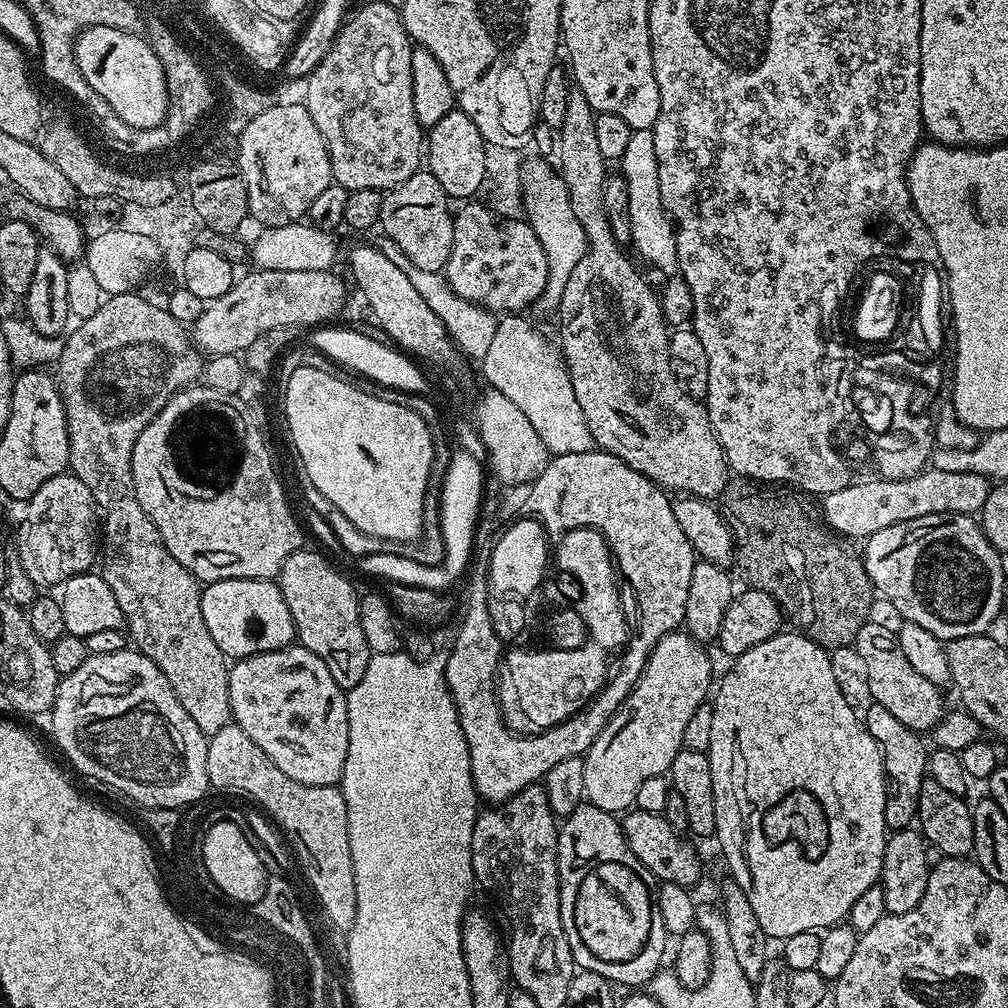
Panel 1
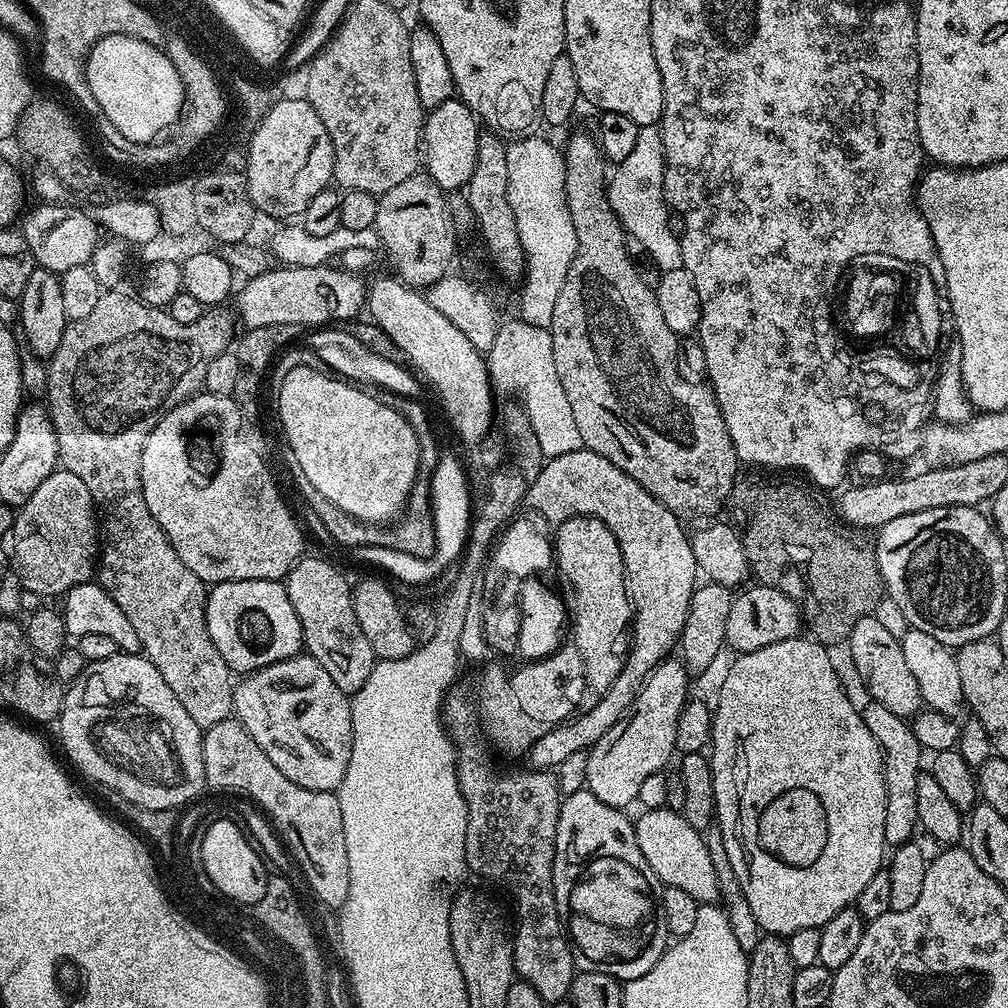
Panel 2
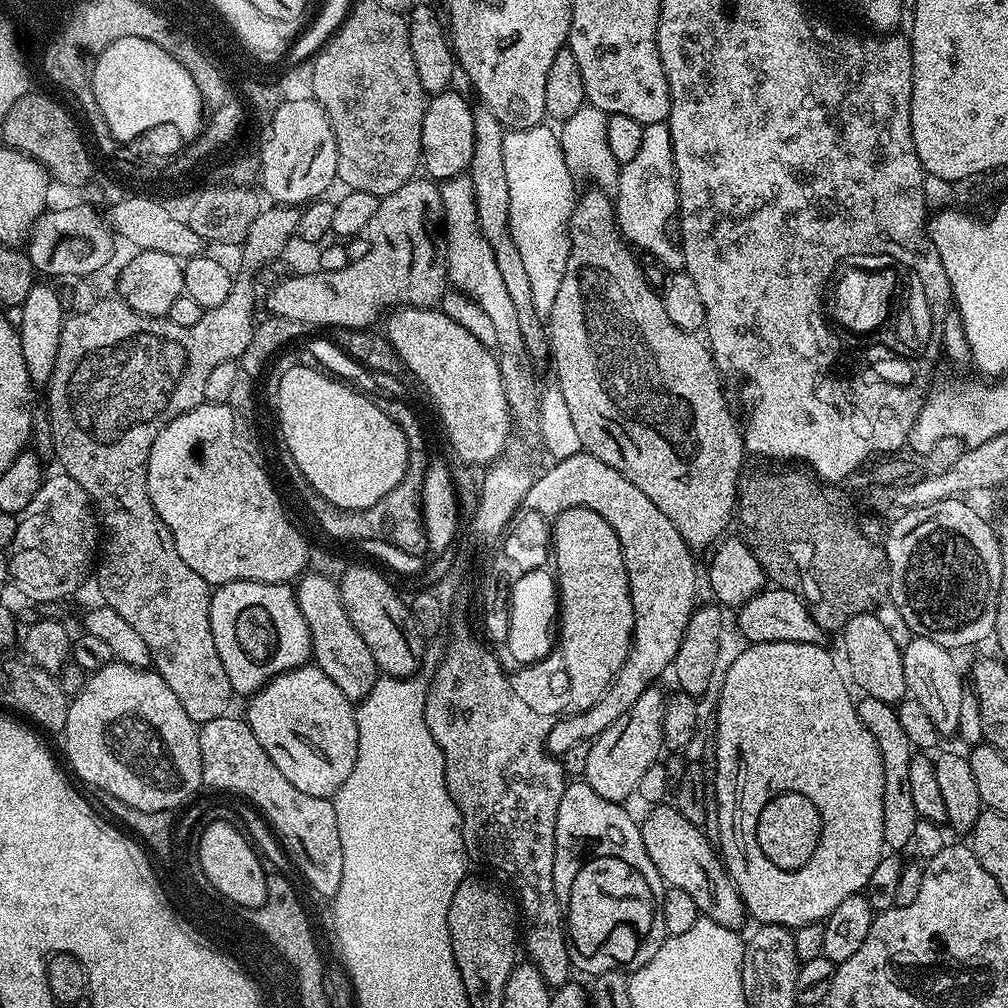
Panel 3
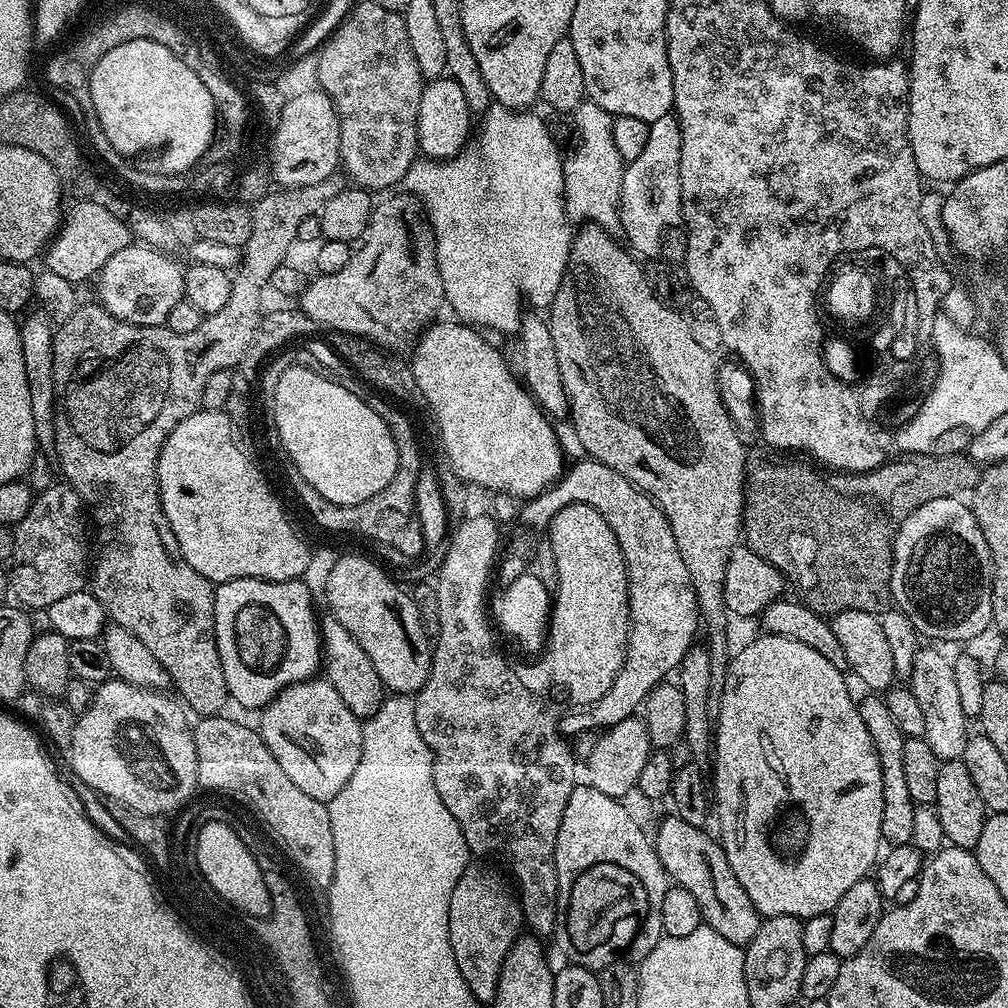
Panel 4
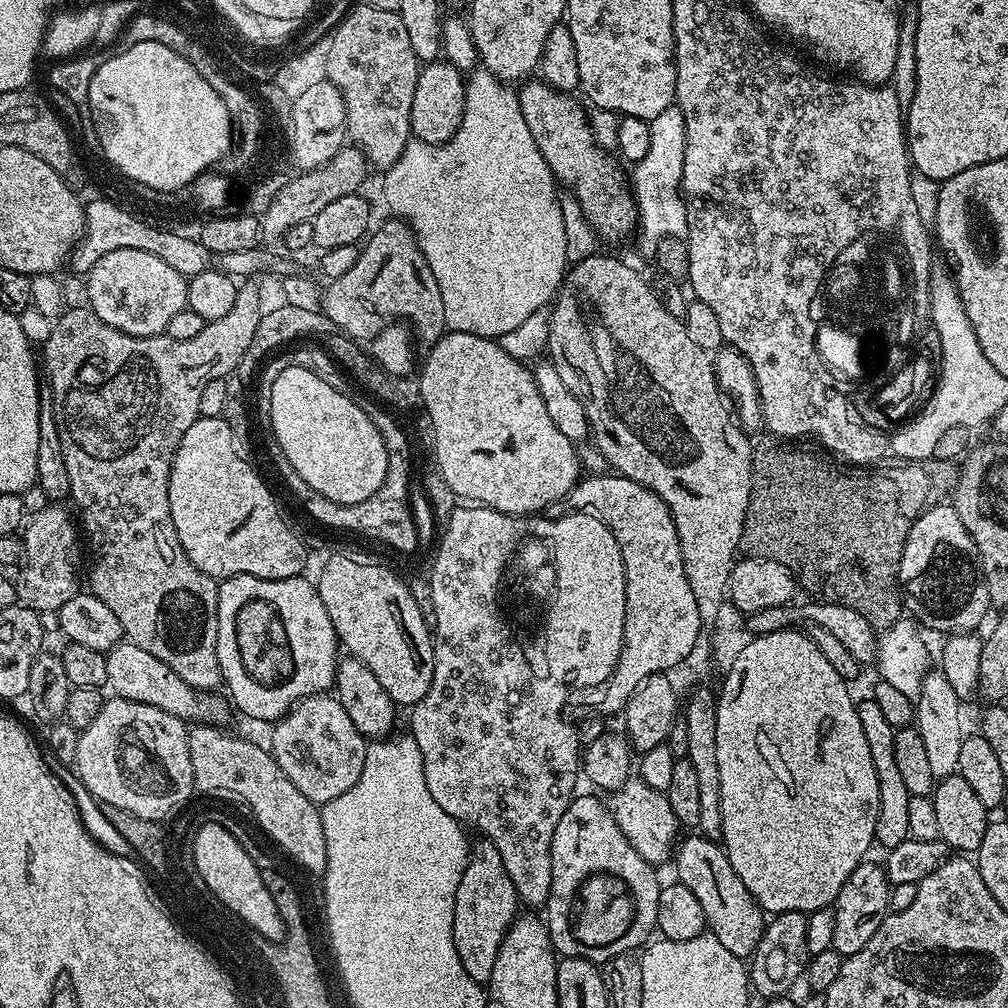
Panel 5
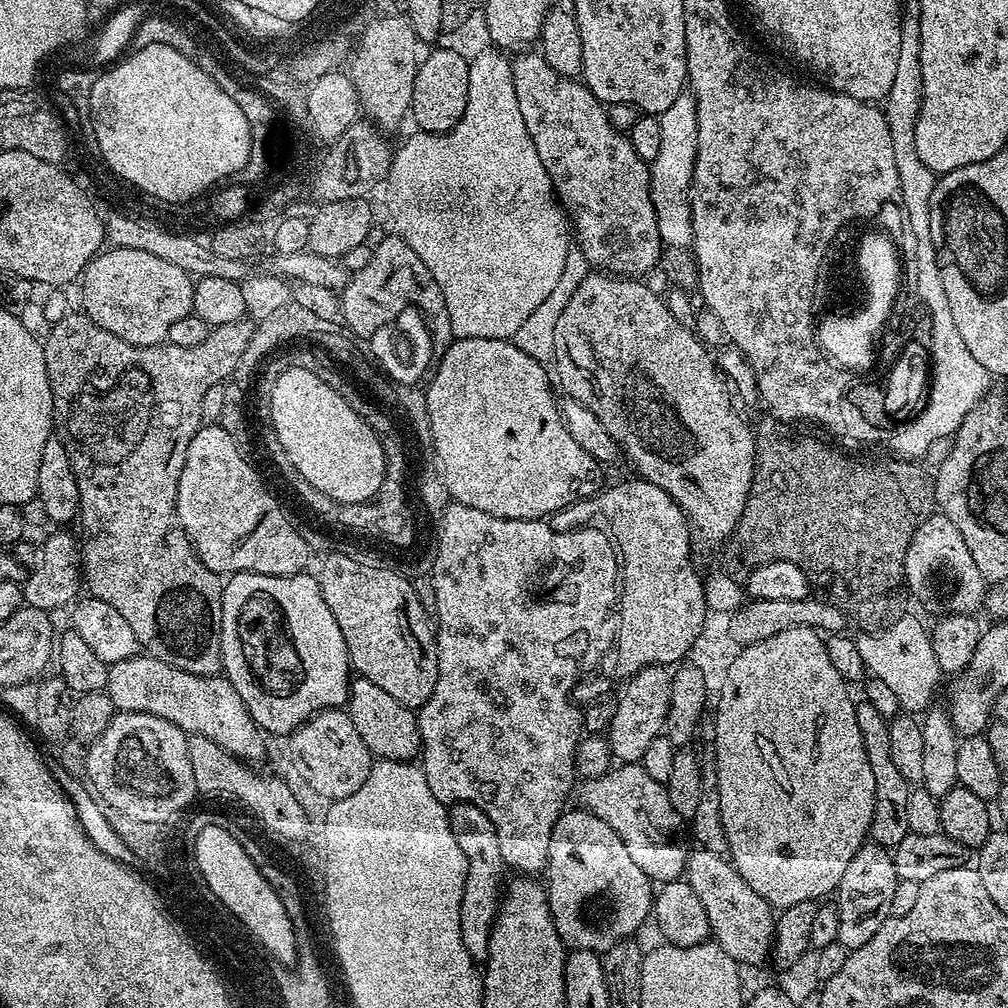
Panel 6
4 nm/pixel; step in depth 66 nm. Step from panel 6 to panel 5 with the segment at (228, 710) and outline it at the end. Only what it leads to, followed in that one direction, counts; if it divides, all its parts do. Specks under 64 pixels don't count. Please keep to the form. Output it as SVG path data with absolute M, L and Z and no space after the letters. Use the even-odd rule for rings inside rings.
M121 642L115 648L111 648L106 653L106 674L108 675L107 687L113 688L111 691L115 695L126 698L130 702L142 702L146 706L158 706L158 710L166 710L166 714L174 714L178 719L185 722L199 722L217 726L224 726L229 723L227 720L230 704L223 695L220 697L216 696L220 694L215 691L190 687L182 678L178 678L178 674L174 674L174 670L170 670L170 666L166 666L166 662L154 658L154 654L146 654L146 650L142 650L142 646L134 646L130 642Z

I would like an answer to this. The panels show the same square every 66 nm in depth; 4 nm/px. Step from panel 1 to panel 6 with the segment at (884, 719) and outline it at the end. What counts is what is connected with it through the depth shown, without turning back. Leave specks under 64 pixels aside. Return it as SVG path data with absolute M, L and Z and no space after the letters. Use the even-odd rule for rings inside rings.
M867 702L856 704L856 717L858 718L858 730L862 734L862 742L866 746L866 758L870 758L870 771L874 773L874 818L868 831L871 843L880 844L886 849L893 849L909 834L906 826L906 798L910 791L910 785L902 773L894 766L890 759L890 730L888 721L874 710Z

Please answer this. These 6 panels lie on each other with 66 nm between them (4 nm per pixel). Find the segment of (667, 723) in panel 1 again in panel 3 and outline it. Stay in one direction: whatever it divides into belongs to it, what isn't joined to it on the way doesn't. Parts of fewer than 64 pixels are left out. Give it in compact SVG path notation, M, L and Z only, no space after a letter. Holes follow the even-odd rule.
M653 686L645 690L642 698L638 698L638 702L634 702L634 706L630 706L630 710L626 710L626 714L622 714L622 718L618 718L618 722L614 722L614 726L610 726L610 730L606 730L591 741L590 758L586 758L586 770L583 779L594 790L598 790L598 794L602 794L602 798L617 802L627 801L627 796L631 797L635 793L638 781L642 779L642 774L646 774L646 770L650 770L650 766L661 759L664 748L666 696L665 693L660 693L658 688Z

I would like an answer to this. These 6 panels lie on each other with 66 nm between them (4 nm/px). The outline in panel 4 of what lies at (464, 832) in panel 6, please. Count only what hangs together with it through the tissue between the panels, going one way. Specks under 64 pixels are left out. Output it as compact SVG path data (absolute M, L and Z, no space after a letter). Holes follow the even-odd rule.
M470 866L462 878L458 878L458 886L454 886L448 903L448 933L454 962L458 962L458 970L466 986L470 986L470 994L485 1005L496 997L497 980L506 954L519 939L524 926L523 907L515 891L509 888L500 875Z

